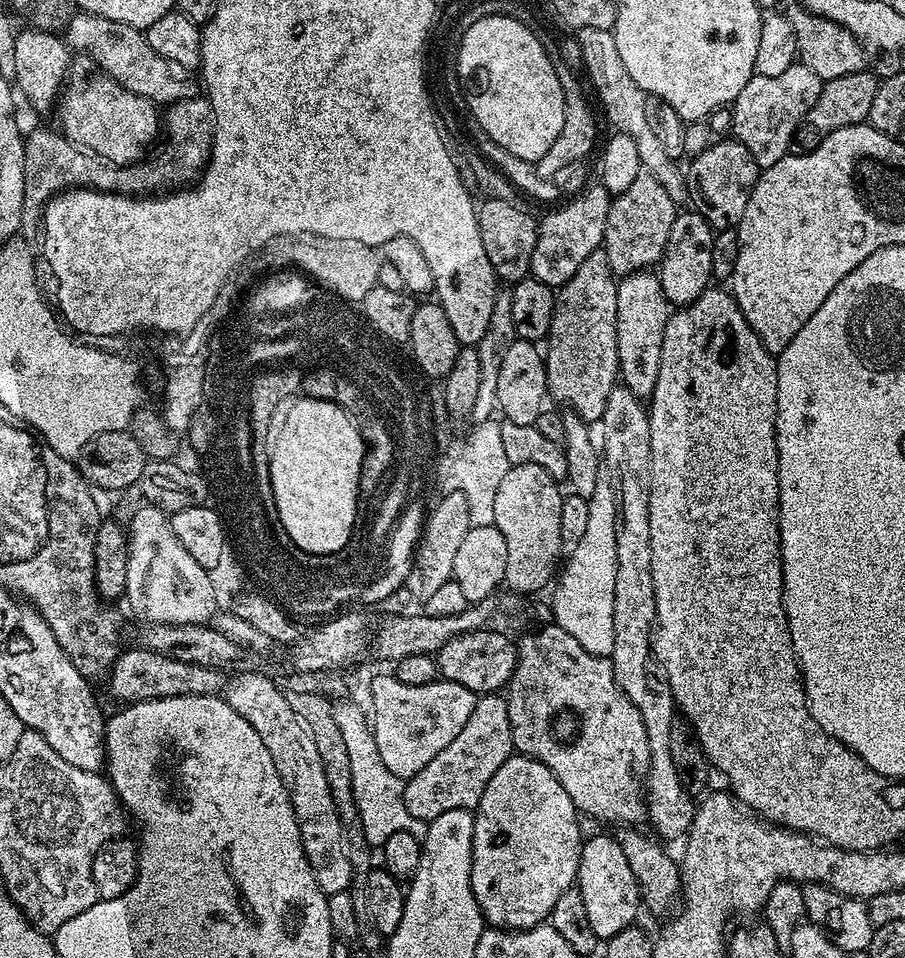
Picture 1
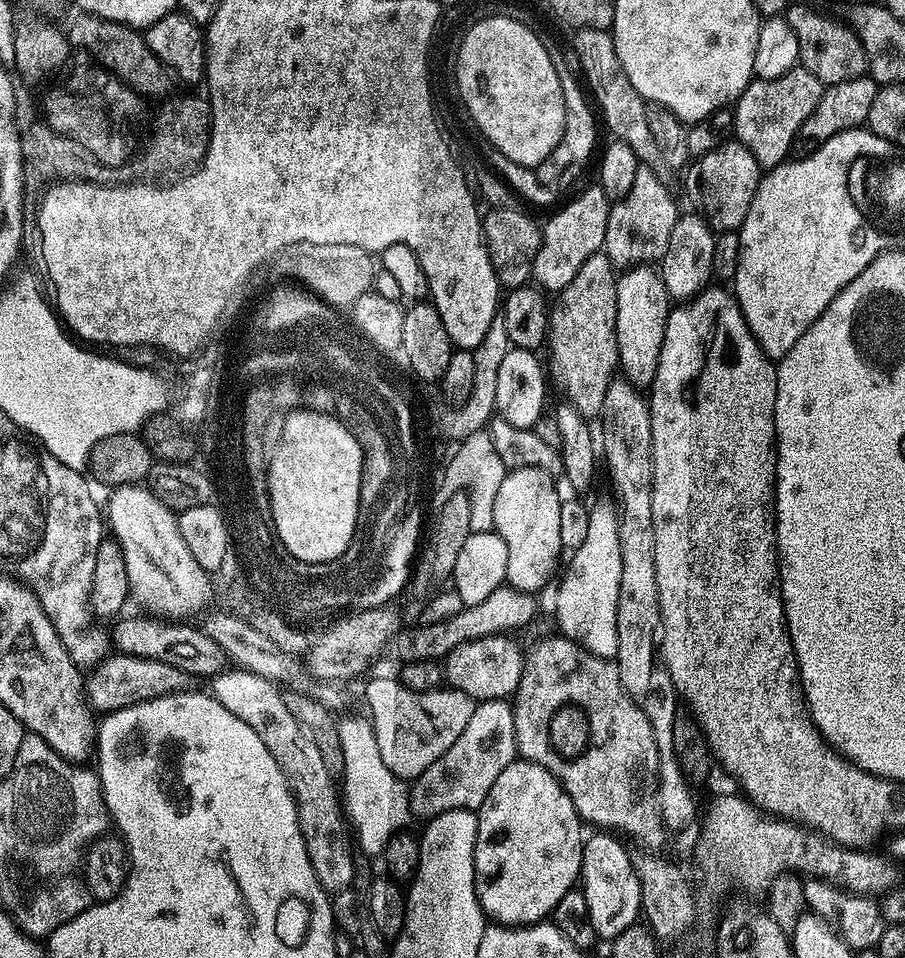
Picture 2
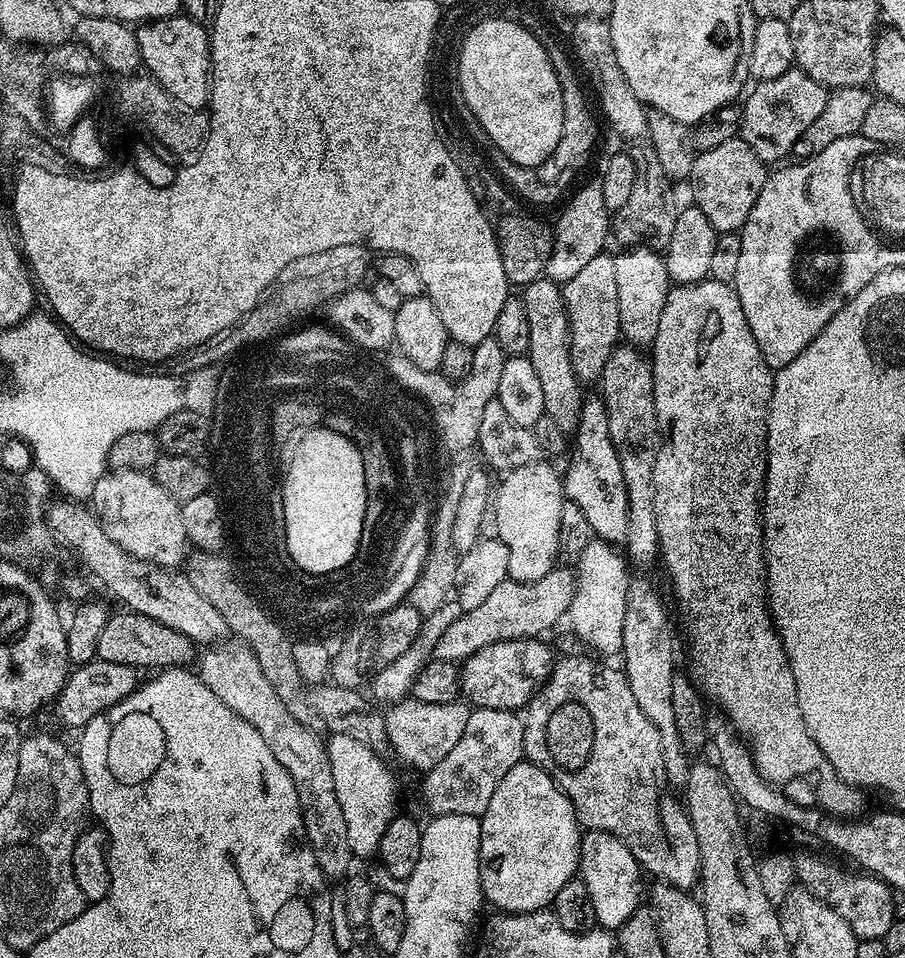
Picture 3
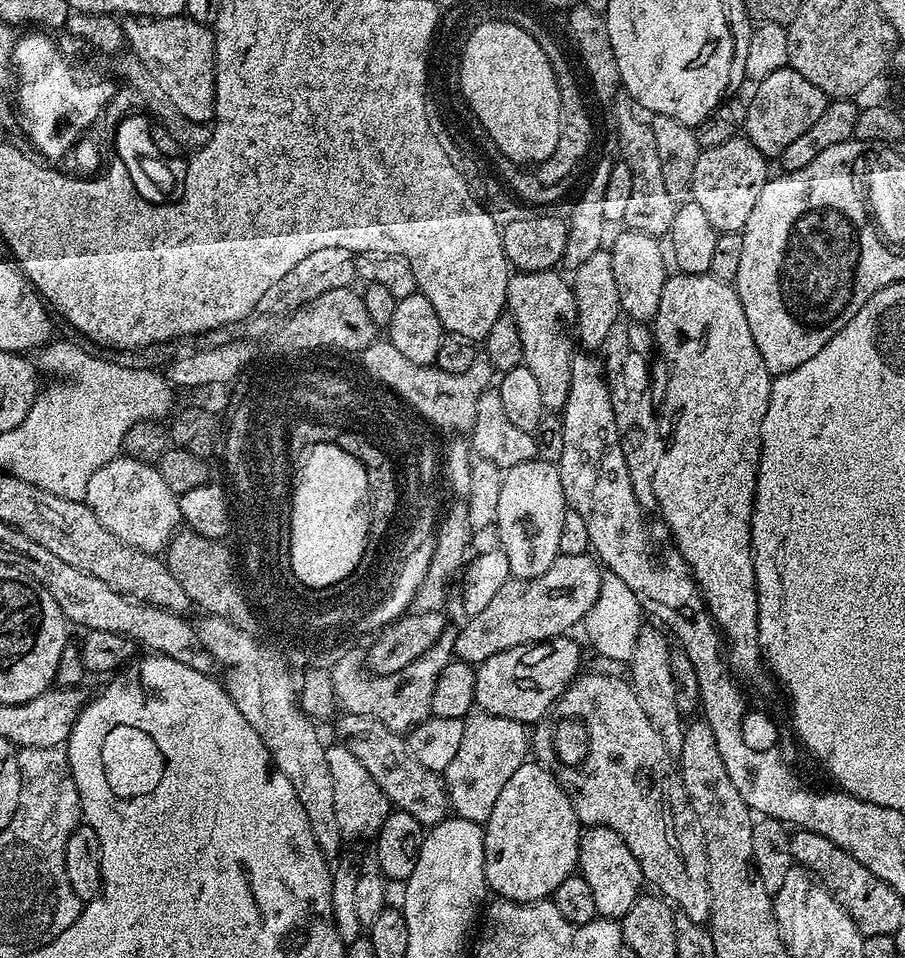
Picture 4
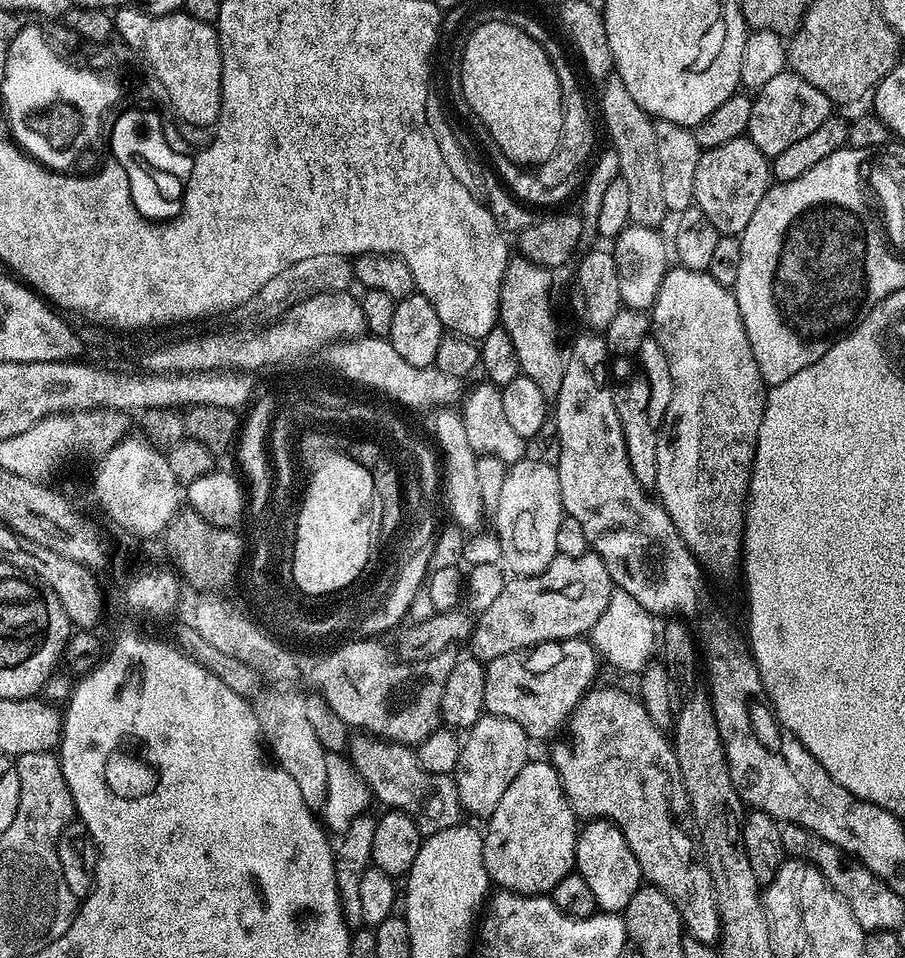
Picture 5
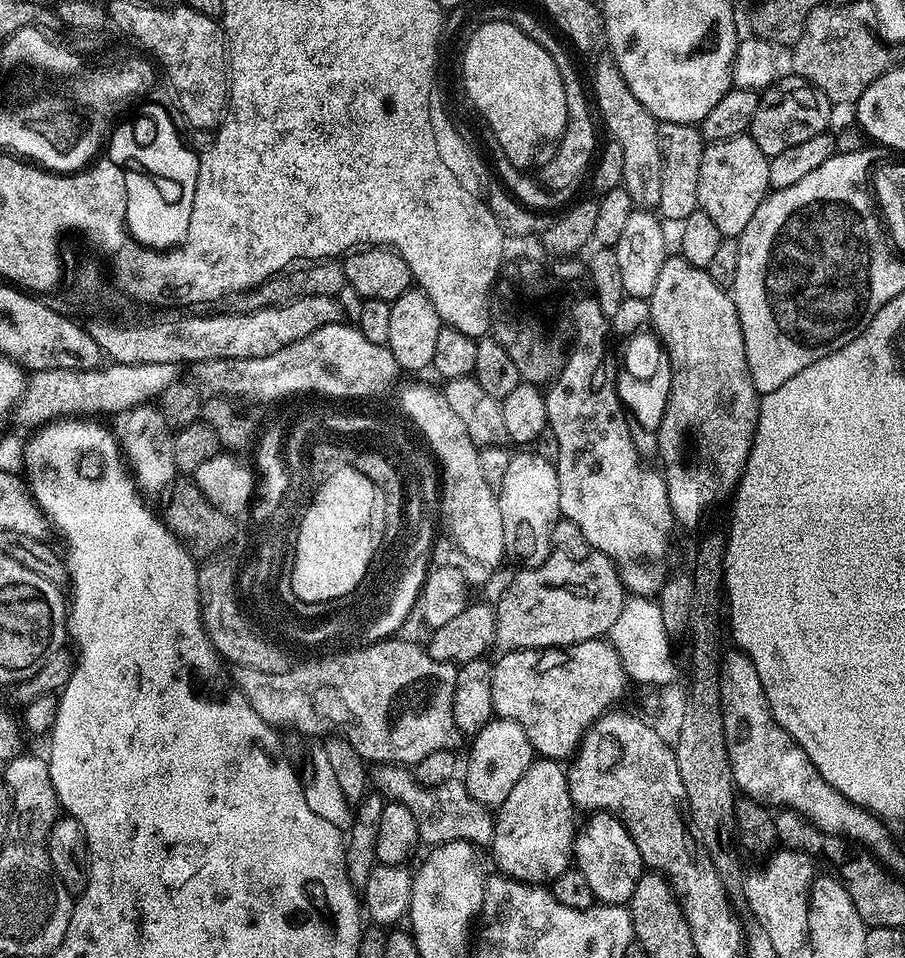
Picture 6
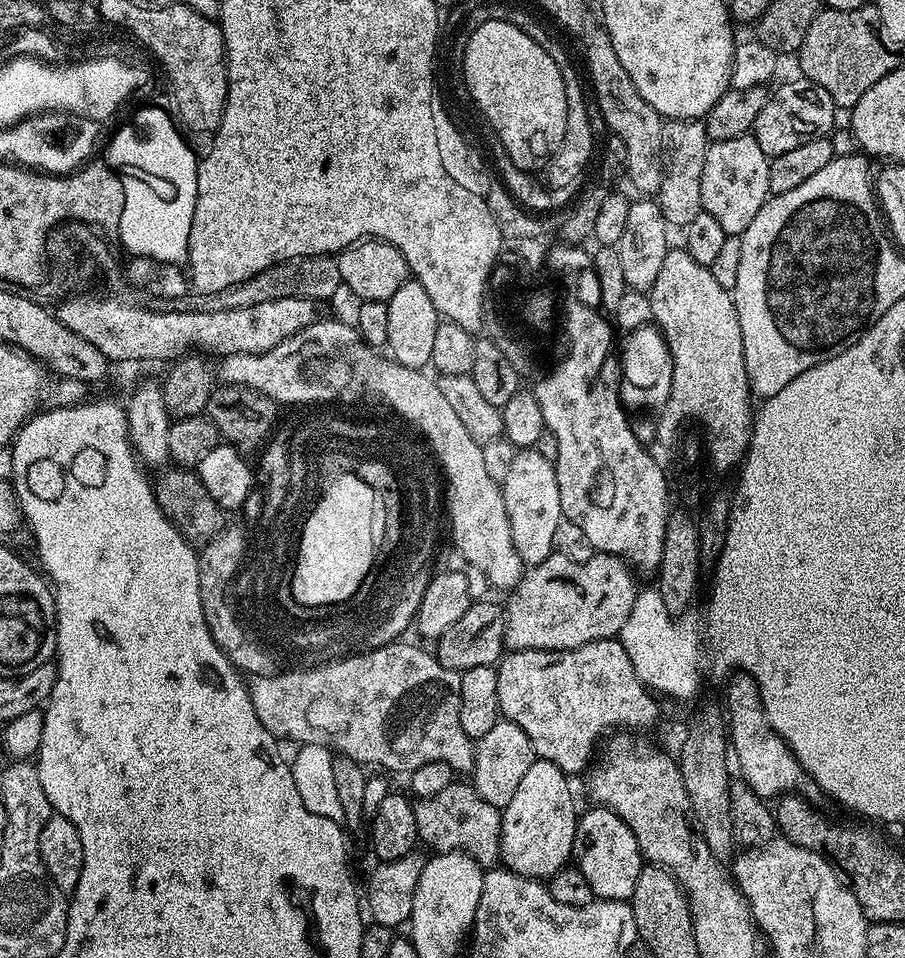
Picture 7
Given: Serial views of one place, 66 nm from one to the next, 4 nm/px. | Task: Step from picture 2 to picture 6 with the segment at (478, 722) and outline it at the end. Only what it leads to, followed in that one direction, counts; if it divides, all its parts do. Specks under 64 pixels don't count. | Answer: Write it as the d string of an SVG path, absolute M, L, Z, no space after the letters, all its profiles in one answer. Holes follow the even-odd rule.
M494 718L486 726L482 726L478 735L471 737L470 744L472 749L468 752L468 765L465 768L463 765L462 768L464 785L468 787L472 797L485 808L499 809L500 804L506 802L510 790L514 790L518 778L522 778L522 774L526 774L532 764L534 753L530 738L526 730L518 726L518 722Z

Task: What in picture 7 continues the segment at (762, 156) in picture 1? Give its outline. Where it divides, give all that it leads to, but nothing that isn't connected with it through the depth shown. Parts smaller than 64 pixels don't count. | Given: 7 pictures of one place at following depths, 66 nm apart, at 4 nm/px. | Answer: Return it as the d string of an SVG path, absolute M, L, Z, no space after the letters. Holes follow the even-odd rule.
M803 83L800 84L784 84L777 92L773 91L766 106L762 106L762 114L758 114L754 135L758 146L762 146L762 150L770 158L786 154L786 150L794 150L794 146L802 146L802 142L821 134L831 133L837 123L835 120L838 109L830 94L820 92L818 96L820 100L815 100L807 92L809 89Z

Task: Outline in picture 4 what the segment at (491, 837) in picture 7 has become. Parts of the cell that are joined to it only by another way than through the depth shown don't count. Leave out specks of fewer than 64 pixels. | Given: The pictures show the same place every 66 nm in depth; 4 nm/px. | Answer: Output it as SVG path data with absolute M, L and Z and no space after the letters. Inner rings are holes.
M353 714L338 724L338 732L344 736L352 736L356 732L356 736L344 737L347 738L348 749L366 766L366 770L370 770L374 782L378 782L393 809L414 814L414 818L425 826L441 824L449 819L450 805L443 775L422 766L422 762L418 762L418 758L414 758L408 749L407 739L401 733L390 730L373 716Z

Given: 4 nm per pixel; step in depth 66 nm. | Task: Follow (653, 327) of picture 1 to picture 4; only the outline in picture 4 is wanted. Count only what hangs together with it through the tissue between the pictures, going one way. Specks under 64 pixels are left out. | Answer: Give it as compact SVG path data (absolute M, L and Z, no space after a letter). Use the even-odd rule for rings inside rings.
M624 230L624 233L612 245L610 244L614 278L618 282L620 311L627 319L641 322L652 322L656 319L658 302L662 302L662 286L670 275L666 252L662 244L660 249L660 244L661 241L657 237L631 230Z

